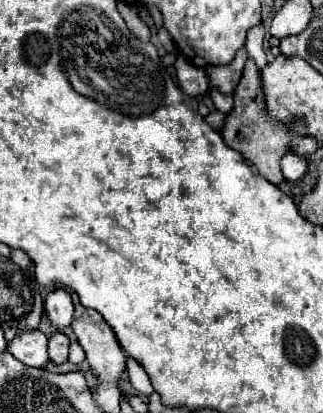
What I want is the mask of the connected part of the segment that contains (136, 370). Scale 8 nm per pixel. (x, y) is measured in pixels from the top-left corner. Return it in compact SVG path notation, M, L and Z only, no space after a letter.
M128 358L126 368L128 368L128 376L130 376L132 386L134 386L140 394L150 396L150 394L154 392L154 388L152 388L152 384L150 384L150 378L148 378L148 374L144 372L144 368L142 368L136 360L132 360L132 358Z

